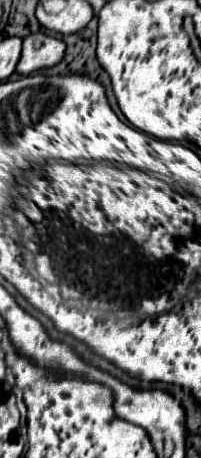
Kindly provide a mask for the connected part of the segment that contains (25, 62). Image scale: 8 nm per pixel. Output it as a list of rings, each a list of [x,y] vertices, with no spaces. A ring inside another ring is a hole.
[[[41,32],[29,34],[23,42],[23,54],[17,64],[17,72],[29,76],[43,68],[57,66],[65,58],[65,52],[67,52],[67,44],[63,40]]]

